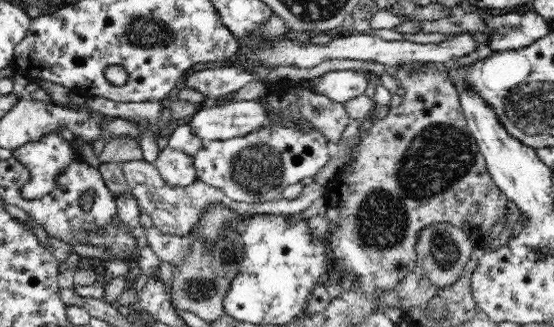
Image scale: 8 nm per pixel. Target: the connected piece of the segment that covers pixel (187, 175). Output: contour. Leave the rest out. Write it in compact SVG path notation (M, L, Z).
M169 145L160 150L153 164L170 186L190 187L196 180L196 166L192 156Z

